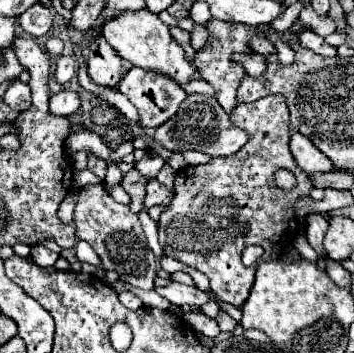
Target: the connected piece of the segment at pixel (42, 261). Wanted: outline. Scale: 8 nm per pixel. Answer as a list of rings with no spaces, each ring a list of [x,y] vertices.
[[[33,245],[33,247],[31,247],[31,255],[33,255],[33,259],[35,259],[35,263],[37,263],[39,267],[55,265],[55,261],[59,259],[59,255],[57,255],[57,253],[49,251],[49,249],[47,249],[47,247],[43,247],[43,245]]]

